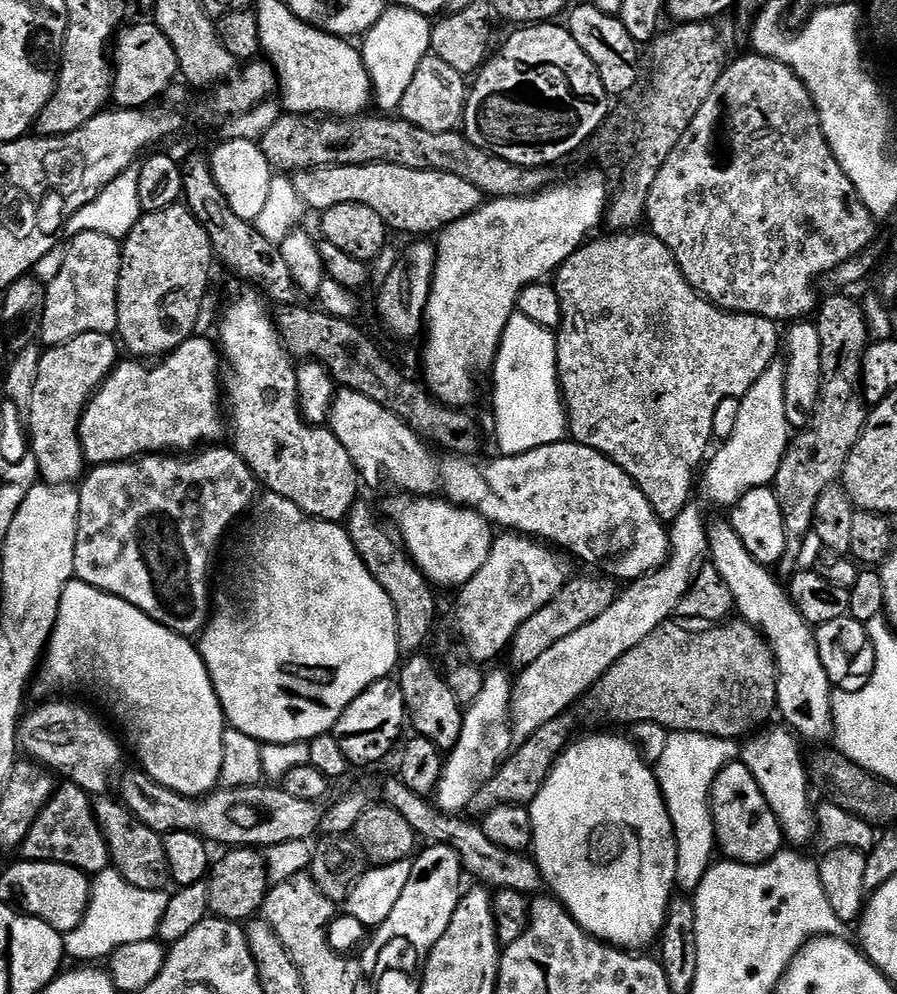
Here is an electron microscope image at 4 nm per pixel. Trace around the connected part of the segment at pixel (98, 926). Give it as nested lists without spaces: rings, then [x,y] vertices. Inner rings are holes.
[[[100,874],[91,881],[88,893],[87,912],[82,922],[64,937],[64,952],[70,959],[82,964],[100,962],[112,955],[114,949],[129,945],[130,942],[142,942],[155,939],[159,933],[162,914],[168,905],[169,893],[161,890],[138,890],[138,886],[130,886],[119,874]]]

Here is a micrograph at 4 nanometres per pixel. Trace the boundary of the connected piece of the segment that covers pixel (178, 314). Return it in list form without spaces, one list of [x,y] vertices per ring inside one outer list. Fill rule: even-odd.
[[[177,202],[143,216],[122,240],[120,253],[120,277],[118,278],[118,326],[119,339],[136,358],[163,358],[196,332],[199,310],[209,295],[208,279],[212,276],[214,253],[210,238],[194,214],[183,203]]]

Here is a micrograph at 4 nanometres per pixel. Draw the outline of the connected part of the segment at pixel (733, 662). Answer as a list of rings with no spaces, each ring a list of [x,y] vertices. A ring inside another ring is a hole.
[[[732,618],[727,622],[705,627],[708,628],[705,632],[691,632],[690,629],[683,628],[683,626],[688,626],[676,623],[663,624],[661,628],[654,630],[654,634],[650,634],[650,638],[642,638],[642,642],[638,642],[638,646],[634,646],[634,650],[626,650],[626,654],[622,654],[622,658],[618,658],[618,662],[614,662],[614,666],[610,666],[610,670],[606,670],[606,674],[602,674],[600,681],[590,689],[586,696],[586,701],[588,700],[589,706],[592,707],[593,714],[609,716],[614,723],[625,724],[625,726],[631,726],[638,722],[658,722],[658,726],[667,728],[669,733],[697,732],[707,736],[717,736],[723,740],[735,741],[764,728],[771,721],[768,719],[772,715],[774,717],[777,715],[778,709],[776,706],[776,659],[763,634],[753,624],[748,624],[747,621],[739,618]]]

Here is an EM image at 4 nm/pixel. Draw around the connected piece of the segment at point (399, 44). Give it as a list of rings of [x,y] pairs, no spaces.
[[[390,6],[378,18],[376,25],[367,32],[362,40],[364,65],[372,79],[374,104],[381,113],[392,114],[399,109],[406,89],[414,79],[422,58],[432,50],[433,21],[409,8]]]

